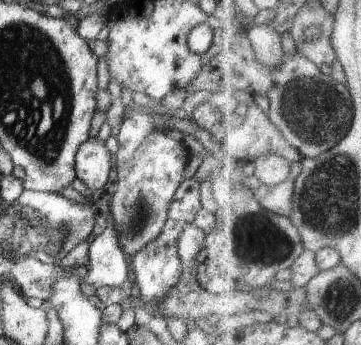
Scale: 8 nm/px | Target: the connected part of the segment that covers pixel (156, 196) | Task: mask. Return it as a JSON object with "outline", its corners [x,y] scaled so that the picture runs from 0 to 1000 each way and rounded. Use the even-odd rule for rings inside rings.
{"outline":[[[427,374],[388,414],[377,446],[324,487],[324,548],[305,583],[305,609],[321,649],[327,701],[355,748],[443,684],[529,443],[512,414]]]}

